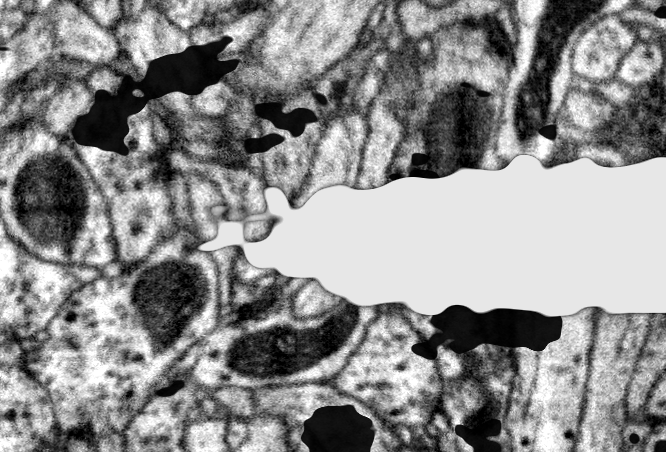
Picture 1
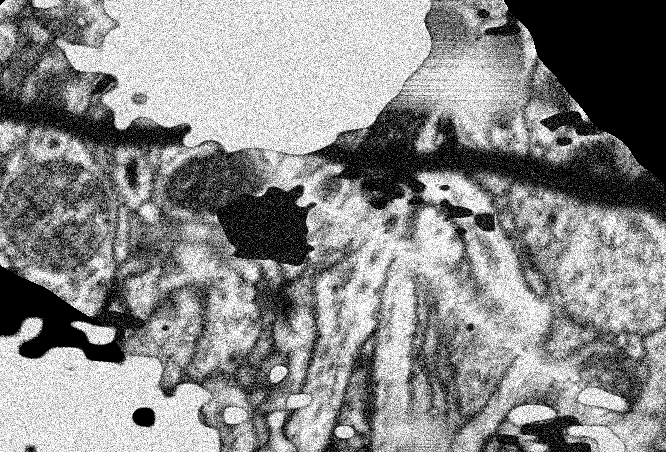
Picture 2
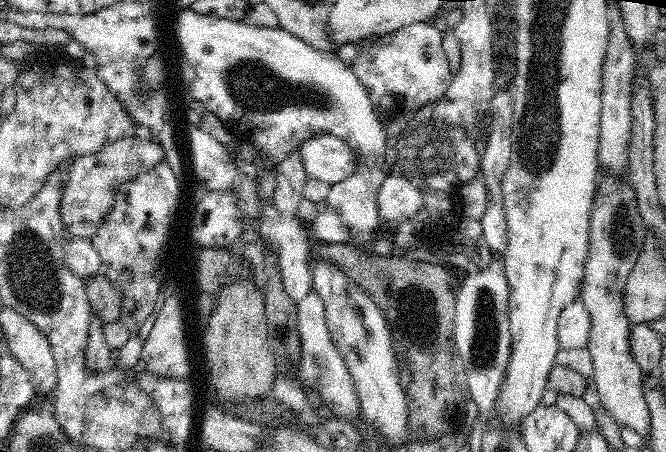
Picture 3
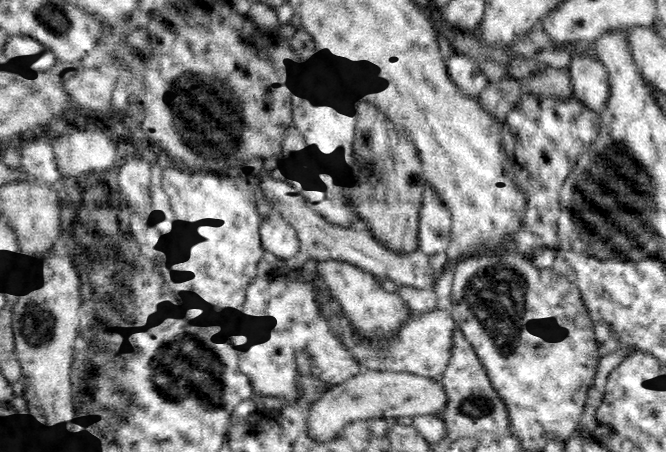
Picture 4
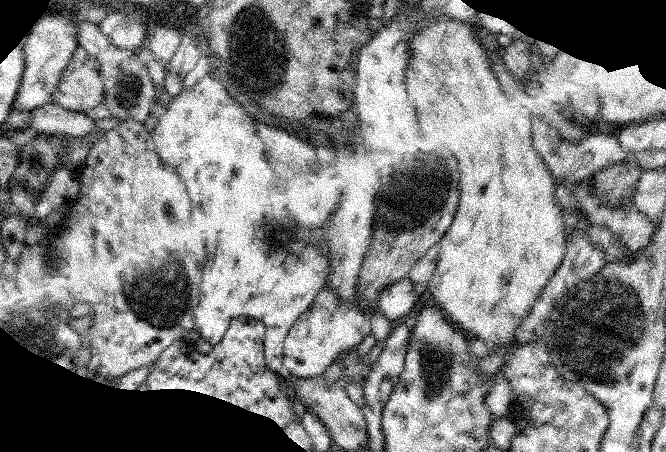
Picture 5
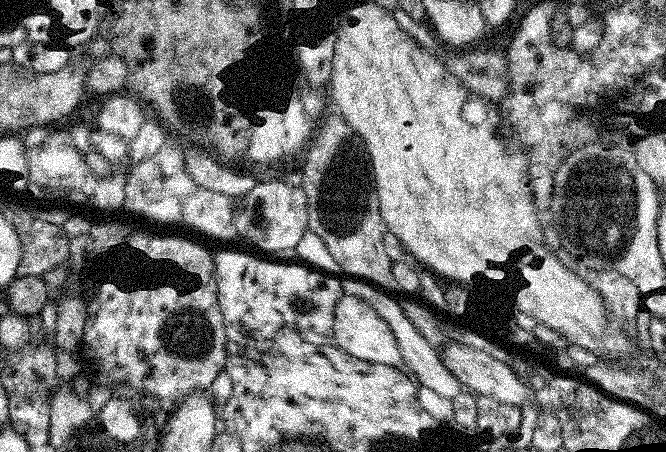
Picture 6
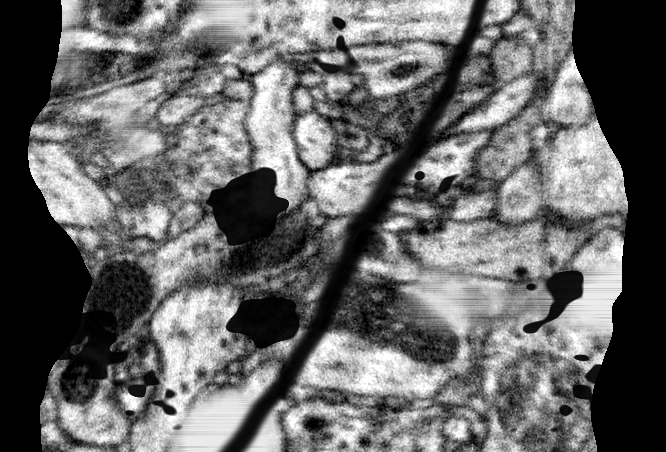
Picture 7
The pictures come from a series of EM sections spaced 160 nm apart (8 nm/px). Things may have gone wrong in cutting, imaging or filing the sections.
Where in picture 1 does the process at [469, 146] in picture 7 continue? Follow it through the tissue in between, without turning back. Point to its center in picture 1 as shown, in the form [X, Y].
[371, 81]

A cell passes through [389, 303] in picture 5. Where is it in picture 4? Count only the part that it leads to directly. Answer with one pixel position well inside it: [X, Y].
[320, 241]

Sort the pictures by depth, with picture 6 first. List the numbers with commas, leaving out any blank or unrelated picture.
6, 5, 4, 1, 3, 7, 2

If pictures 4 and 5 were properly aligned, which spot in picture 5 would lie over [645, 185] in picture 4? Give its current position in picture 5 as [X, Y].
[636, 328]

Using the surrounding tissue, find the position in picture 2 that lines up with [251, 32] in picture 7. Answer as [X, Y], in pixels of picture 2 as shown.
[535, 287]

